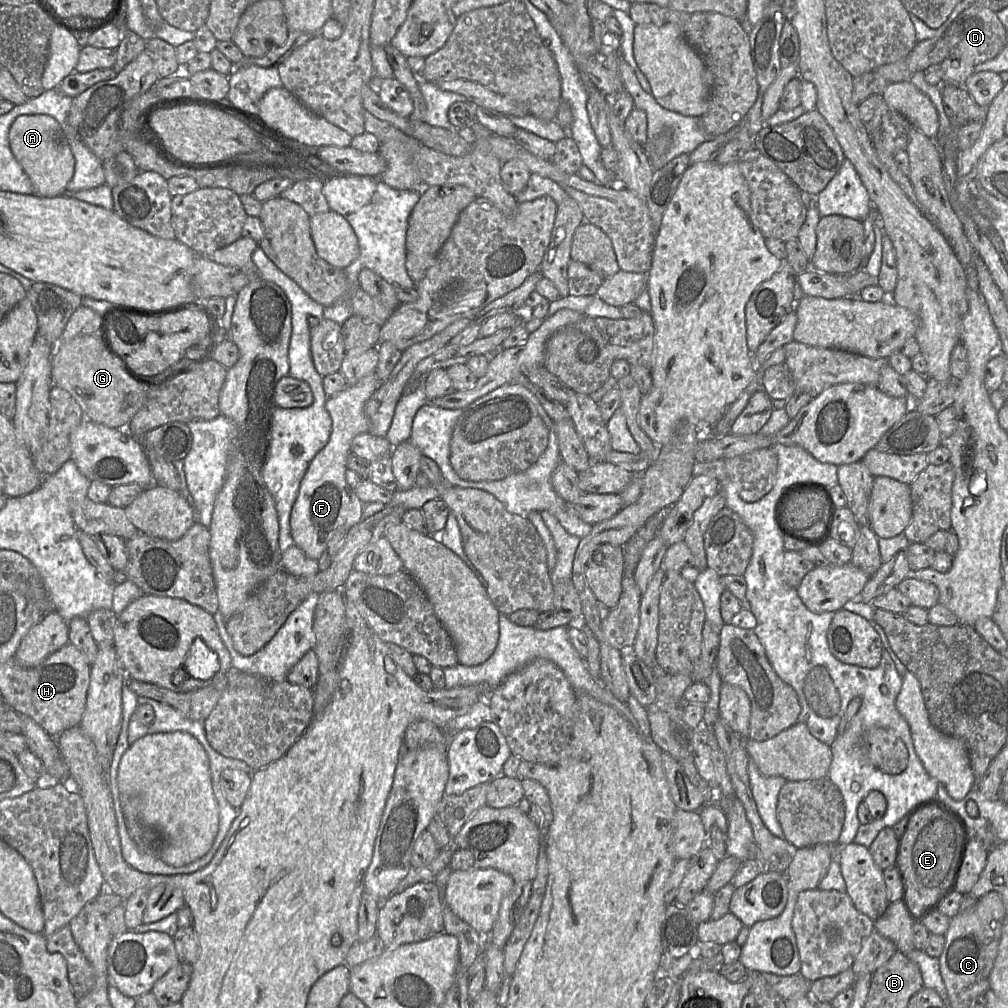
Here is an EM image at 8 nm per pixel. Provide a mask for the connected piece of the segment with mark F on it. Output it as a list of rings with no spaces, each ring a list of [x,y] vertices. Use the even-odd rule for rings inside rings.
[[[373,372],[326,400],[325,407],[332,419],[331,434],[325,447],[309,463],[290,516],[294,545],[312,560],[318,561],[321,558],[337,529],[349,530],[362,521],[364,503],[357,498],[354,489],[346,481],[346,461],[353,438],[369,431],[364,407],[378,385],[376,372]]]

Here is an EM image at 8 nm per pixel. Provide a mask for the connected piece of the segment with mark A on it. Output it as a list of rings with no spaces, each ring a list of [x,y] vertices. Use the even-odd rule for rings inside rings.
[[[22,115],[9,131],[10,148],[30,178],[34,195],[56,197],[65,194],[75,171],[75,158],[60,124],[48,115]]]

